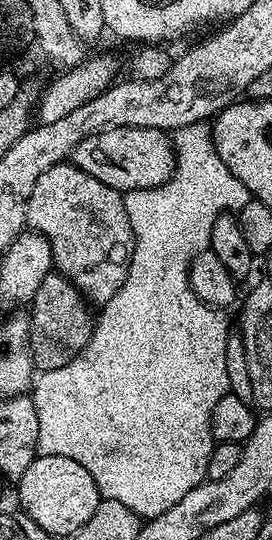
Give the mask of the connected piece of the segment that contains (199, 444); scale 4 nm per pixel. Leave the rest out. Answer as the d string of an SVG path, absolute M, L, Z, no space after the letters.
M207 122L194 123L179 127L171 136L172 145L176 153L176 167L172 176L165 183L150 189L137 189L137 191L123 192L126 213L132 230L132 260L128 266L126 281L122 281L122 289L110 297L108 303L103 304L104 311L95 316L92 336L87 345L62 369L50 369L39 372L30 394L34 405L38 409L38 445L37 452L42 455L57 455L58 457L70 457L94 477L94 485L98 485L101 499L117 499L126 505L136 515L150 520L156 515L166 513L170 505L178 505L190 489L194 489L199 483L204 482L208 473L208 458L214 446L214 440L210 433L210 413L214 413L214 405L222 401L222 397L229 394L228 378L226 377L226 341L230 334L228 319L219 307L212 307L202 302L194 293L194 289L188 280L188 265L198 253L209 250L210 229L214 229L214 221L219 215L225 213L239 213L242 205L249 201L249 193L246 185L226 169L222 157L218 157L216 146L212 140L212 129Z

